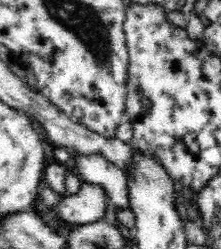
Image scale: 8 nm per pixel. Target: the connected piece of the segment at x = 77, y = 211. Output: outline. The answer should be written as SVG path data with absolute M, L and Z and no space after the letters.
M83 182L80 191L76 195L62 197L53 212L61 222L80 226L105 218L108 204L100 184Z

